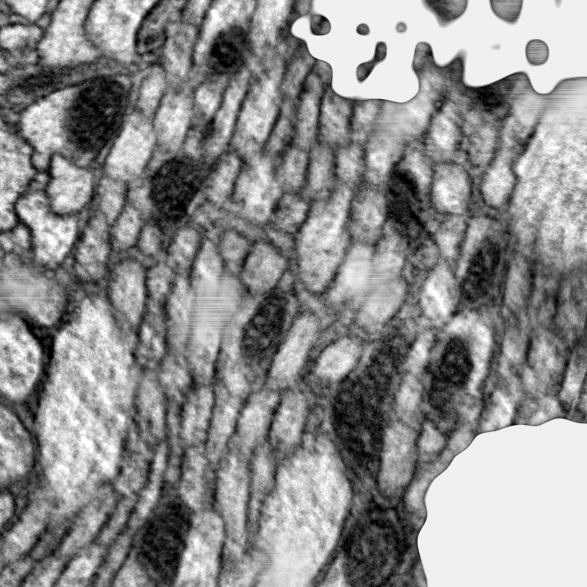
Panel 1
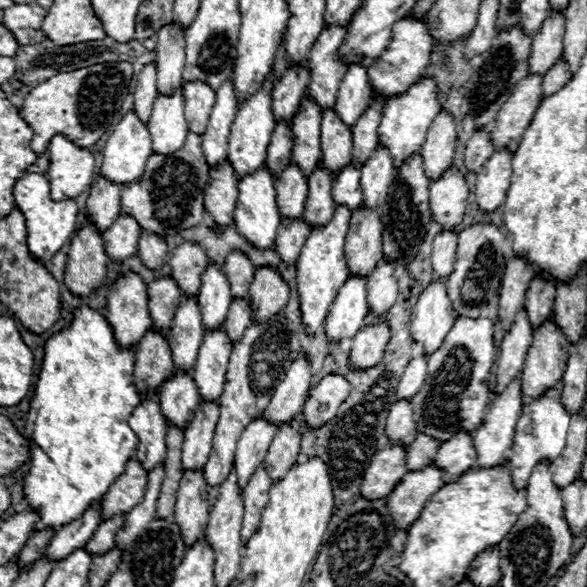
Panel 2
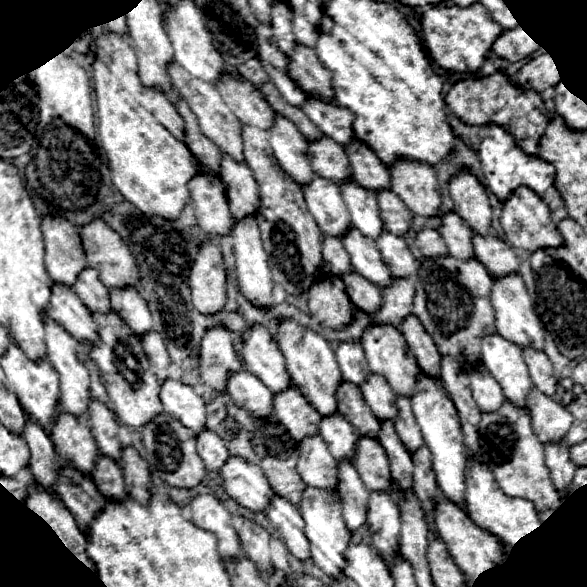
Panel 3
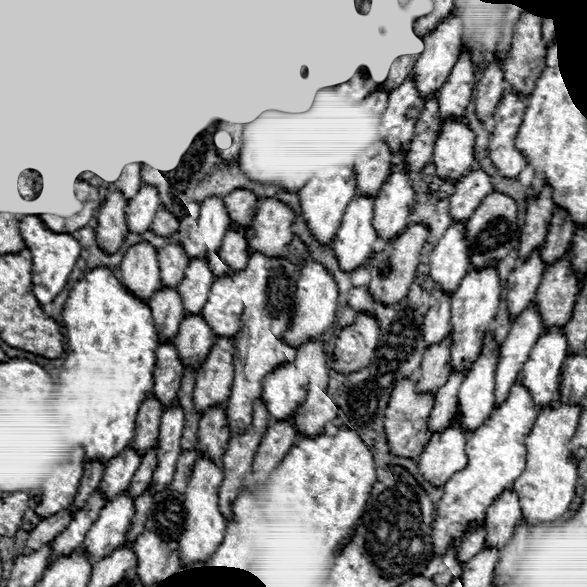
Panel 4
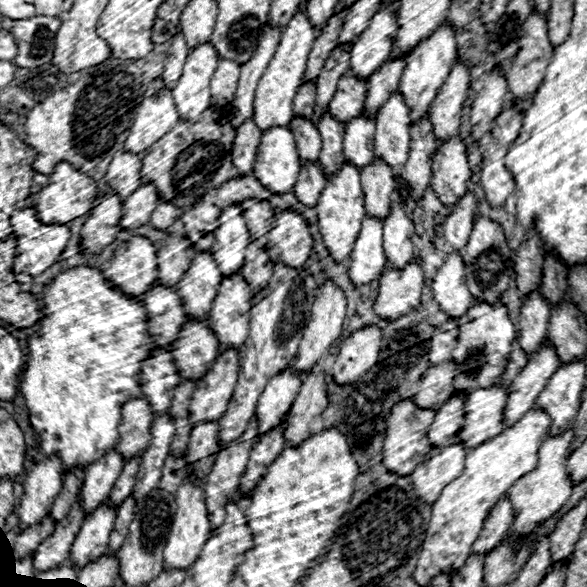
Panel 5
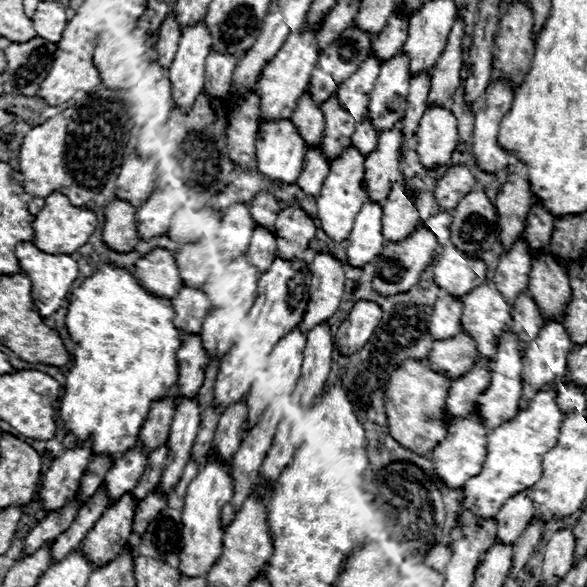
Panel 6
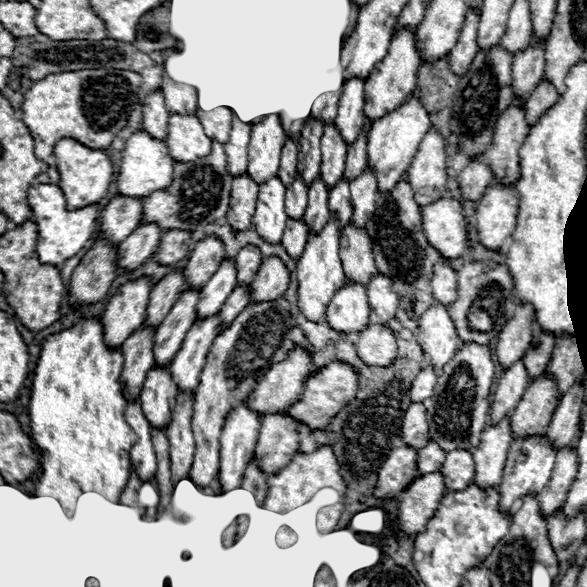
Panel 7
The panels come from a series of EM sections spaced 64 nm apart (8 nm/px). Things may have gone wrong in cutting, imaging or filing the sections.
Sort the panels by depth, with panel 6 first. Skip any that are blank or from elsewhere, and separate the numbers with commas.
6, 4, 5, 3, 1, 2, 7

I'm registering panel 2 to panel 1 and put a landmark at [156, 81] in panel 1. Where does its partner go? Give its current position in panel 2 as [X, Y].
[153, 68]

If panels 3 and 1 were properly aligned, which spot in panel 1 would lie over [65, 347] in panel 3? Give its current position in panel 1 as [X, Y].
[494, 419]

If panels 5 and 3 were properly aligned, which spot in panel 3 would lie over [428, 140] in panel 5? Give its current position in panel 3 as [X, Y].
[289, 500]

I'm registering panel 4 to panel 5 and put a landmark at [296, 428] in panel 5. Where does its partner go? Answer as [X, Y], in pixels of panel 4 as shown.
[304, 434]

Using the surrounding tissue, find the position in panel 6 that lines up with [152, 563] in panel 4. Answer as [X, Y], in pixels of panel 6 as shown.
[145, 585]

